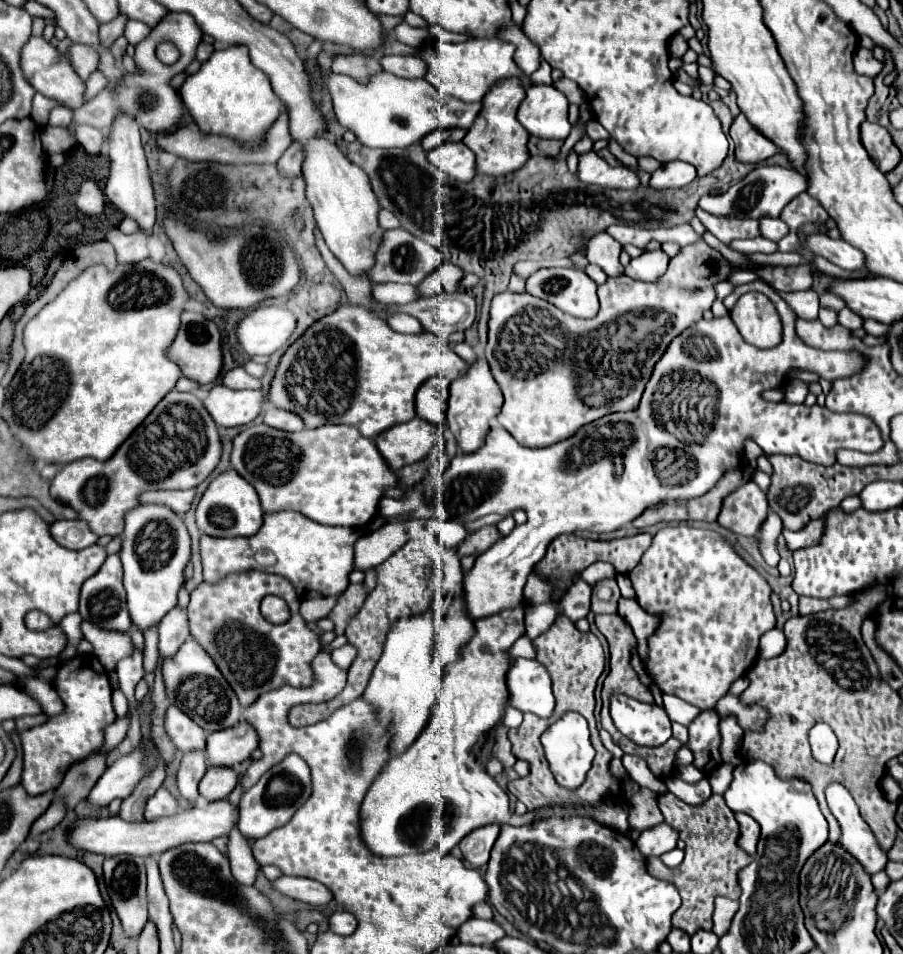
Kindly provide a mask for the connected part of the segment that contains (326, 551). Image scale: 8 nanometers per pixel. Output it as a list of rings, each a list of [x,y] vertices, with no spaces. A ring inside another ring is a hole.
[[[292,510],[266,512],[262,528],[250,538],[200,538],[204,580],[216,582],[218,578],[224,578],[232,572],[262,570],[288,578],[302,600],[334,596],[344,592],[348,586],[348,574],[354,568],[352,546],[358,536],[358,530],[342,526],[324,526]]]

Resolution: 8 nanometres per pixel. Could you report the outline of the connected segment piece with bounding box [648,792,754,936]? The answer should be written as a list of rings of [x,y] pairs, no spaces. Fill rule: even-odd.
[[[664,792],[658,798],[658,806],[664,814],[664,820],[680,828],[680,838],[686,842],[686,858],[678,868],[668,868],[662,860],[648,860],[648,872],[656,878],[672,882],[680,896],[682,906],[678,908],[678,918],[672,918],[672,926],[688,932],[690,936],[696,930],[712,930],[712,914],[714,914],[714,900],[716,896],[740,898],[740,886],[736,874],[748,866],[754,858],[746,854],[738,846],[738,822],[734,812],[726,805],[724,797],[712,794],[704,804],[690,806],[676,798],[672,792]]]

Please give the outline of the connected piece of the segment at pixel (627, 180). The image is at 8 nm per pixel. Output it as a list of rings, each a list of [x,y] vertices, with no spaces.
[[[586,152],[580,156],[578,178],[586,184],[596,184],[604,188],[630,190],[640,186],[640,178],[636,172],[626,166],[610,166],[596,152]]]

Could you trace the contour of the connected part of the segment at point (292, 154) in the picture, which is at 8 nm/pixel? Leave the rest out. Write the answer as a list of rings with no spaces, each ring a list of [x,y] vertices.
[[[294,142],[278,160],[278,170],[282,176],[300,176],[302,162],[304,162],[304,148],[300,142]]]

